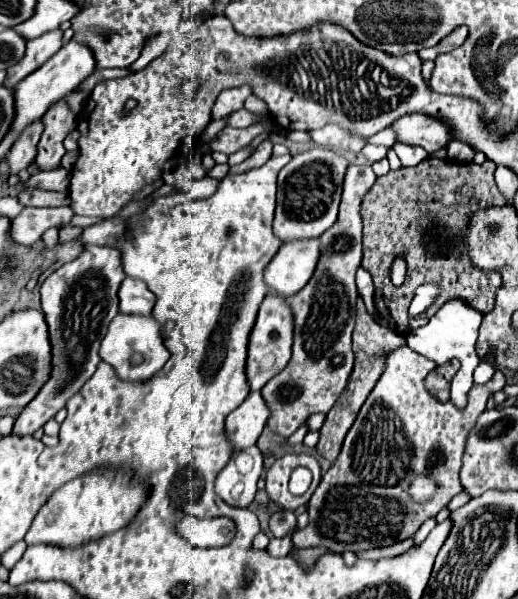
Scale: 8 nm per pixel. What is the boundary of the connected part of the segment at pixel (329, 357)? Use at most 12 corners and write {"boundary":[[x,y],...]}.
{"boundary":[[349,165],[309,283],[287,297],[293,357],[261,395],[293,435],[329,413],[353,369],[361,197]]}

